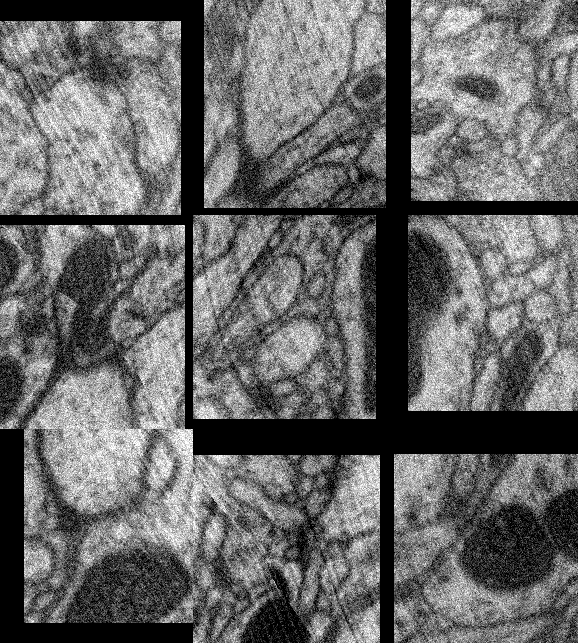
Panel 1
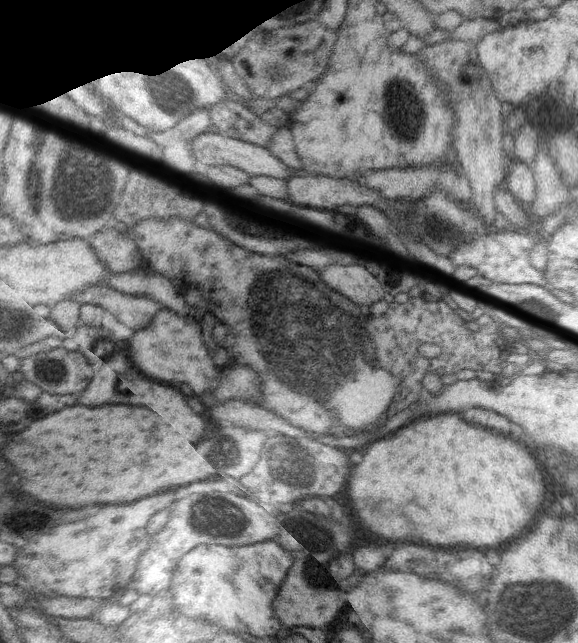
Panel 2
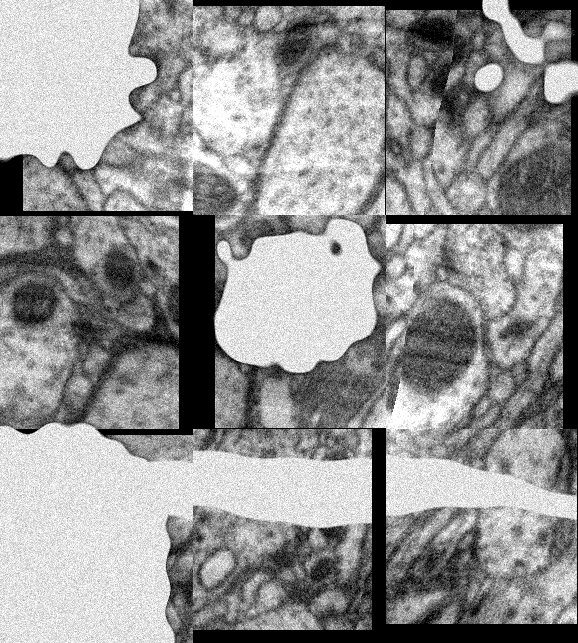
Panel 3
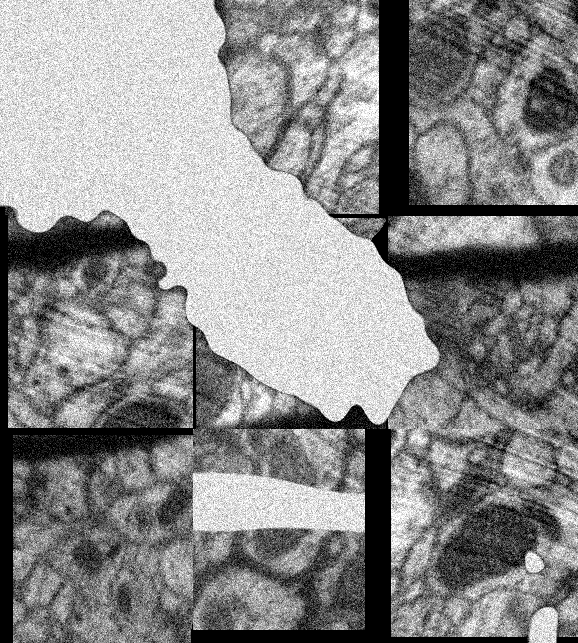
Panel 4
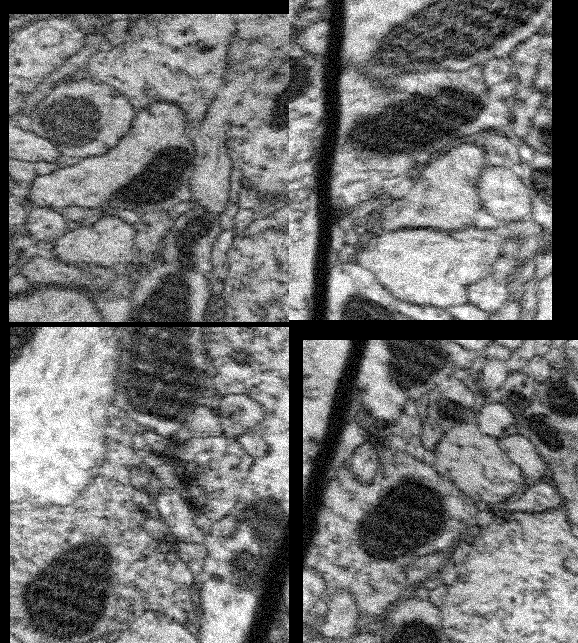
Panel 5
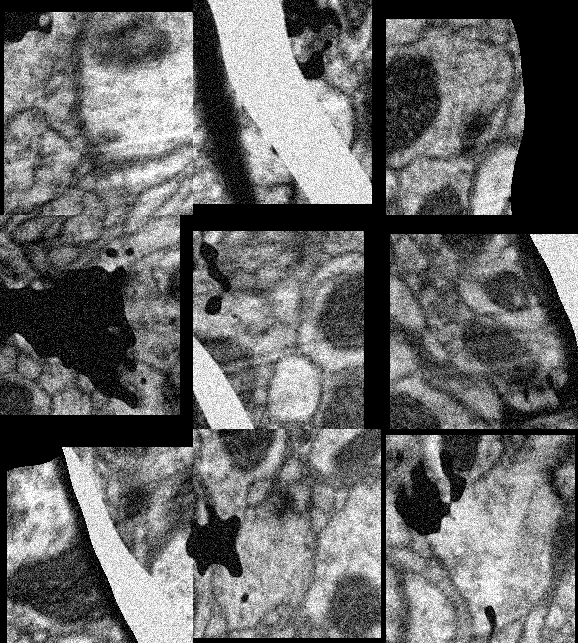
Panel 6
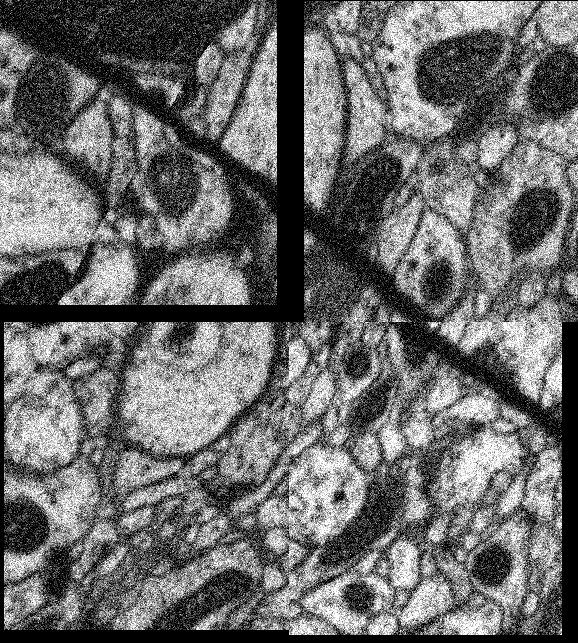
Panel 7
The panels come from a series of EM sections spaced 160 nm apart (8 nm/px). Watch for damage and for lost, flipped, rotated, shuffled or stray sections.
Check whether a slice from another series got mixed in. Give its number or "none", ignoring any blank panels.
5

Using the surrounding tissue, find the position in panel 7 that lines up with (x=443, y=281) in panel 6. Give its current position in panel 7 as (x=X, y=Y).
(x=134, y=147)

